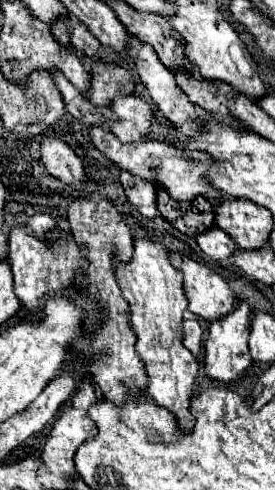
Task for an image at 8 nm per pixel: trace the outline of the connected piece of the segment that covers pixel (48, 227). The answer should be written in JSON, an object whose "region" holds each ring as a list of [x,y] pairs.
{"region":[[[34,214],[26,218],[24,226],[36,236],[46,236],[46,232],[52,232],[56,228],[56,220],[50,214]]]}

